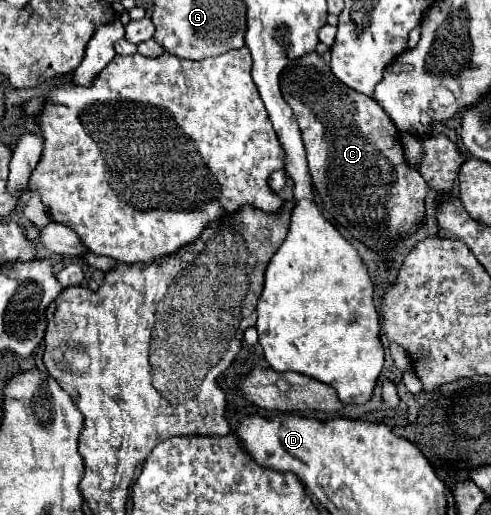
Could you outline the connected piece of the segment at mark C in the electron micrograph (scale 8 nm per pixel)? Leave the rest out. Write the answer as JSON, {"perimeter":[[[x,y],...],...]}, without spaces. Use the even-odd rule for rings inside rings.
{"perimeter":[[[307,53],[291,61],[279,75],[279,81],[281,95],[293,109],[303,135],[313,185],[323,201],[323,207],[333,215],[333,219],[343,229],[347,229],[351,237],[365,243],[365,247],[369,247],[371,251],[379,253],[389,251],[389,245],[397,247],[401,239],[415,235],[419,225],[423,225],[427,219],[427,185],[423,177],[407,165],[401,135],[391,119],[385,115],[385,111],[379,107],[379,103],[371,97],[351,91],[345,83],[339,83],[339,79],[331,75],[329,65],[317,53]]]}

